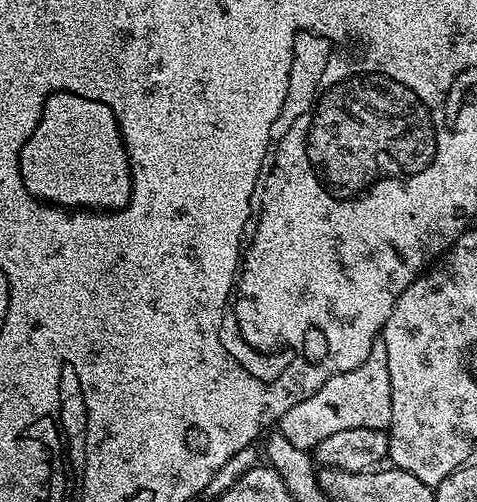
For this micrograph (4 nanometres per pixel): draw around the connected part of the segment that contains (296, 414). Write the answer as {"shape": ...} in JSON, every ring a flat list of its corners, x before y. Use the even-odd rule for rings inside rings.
{"shape":[[377,338,370,346,370,354,354,370,334,374,317,392,310,394,306,402,298,402,282,414,278,431,294,446,314,450,322,438,338,434,338,430,358,430,359,428,387,429,392,421,390,406,390,362,386,359,386,342]]}

